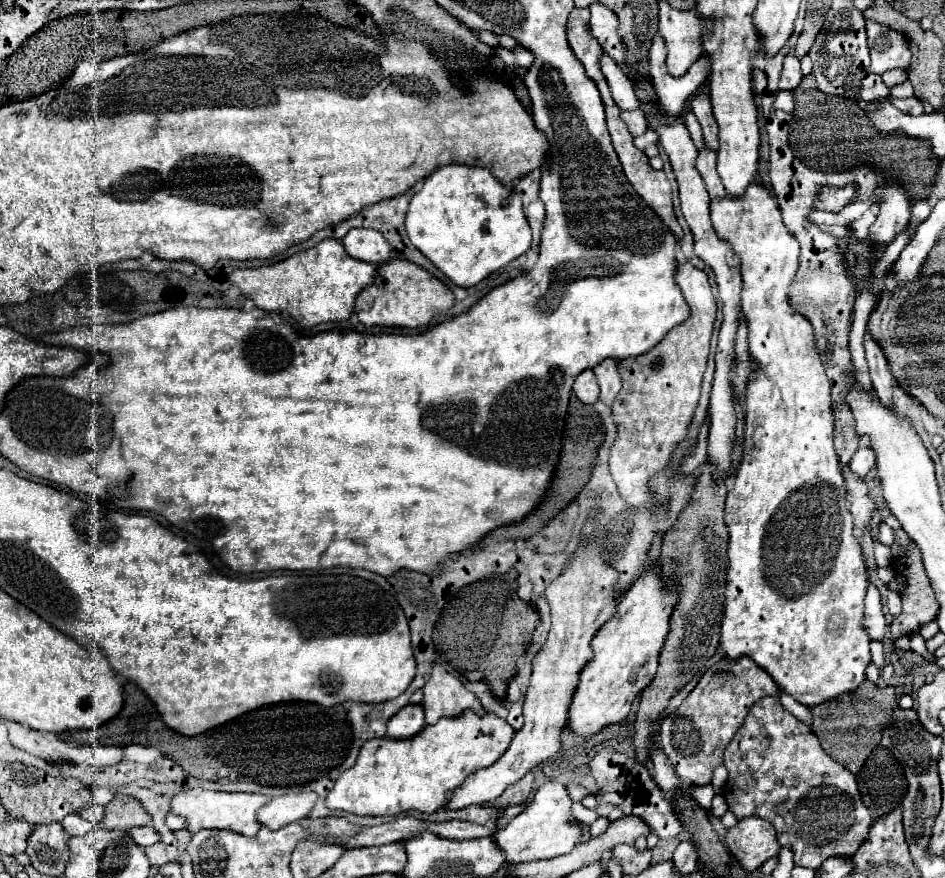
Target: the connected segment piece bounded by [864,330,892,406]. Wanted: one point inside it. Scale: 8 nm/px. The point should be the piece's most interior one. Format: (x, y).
(880, 374)

